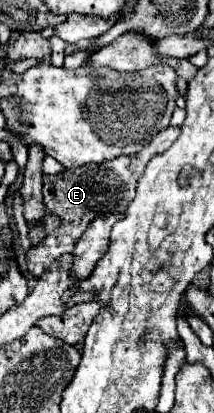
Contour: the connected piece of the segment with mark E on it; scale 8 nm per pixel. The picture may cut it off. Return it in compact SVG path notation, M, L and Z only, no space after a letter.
M168 127L168 129L160 131L152 139L152 143L136 155L128 155L128 157L124 155L124 157L118 157L118 159L102 163L102 165L92 163L92 165L68 169L68 171L58 173L58 175L44 175L44 203L46 203L48 211L56 213L56 217L62 219L64 227L60 231L54 231L52 235L48 235L40 245L32 247L26 253L28 271L36 279L40 279L44 275L44 271L50 267L50 263L54 263L60 255L74 251L76 239L80 239L80 235L86 231L86 225L92 219L96 219L96 215L112 215L112 213L120 215L120 213L124 213L128 203L136 195L136 185L138 185L150 157L166 151L178 135L180 135L180 127Z

